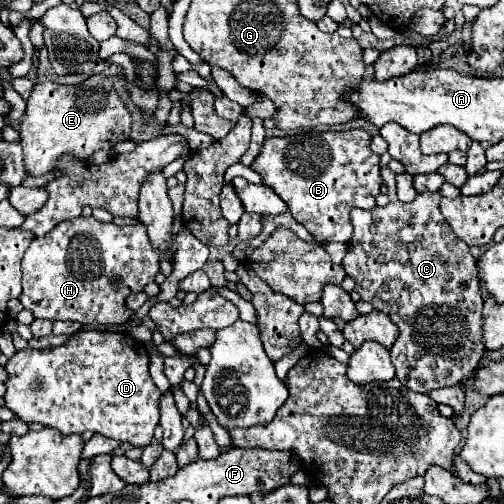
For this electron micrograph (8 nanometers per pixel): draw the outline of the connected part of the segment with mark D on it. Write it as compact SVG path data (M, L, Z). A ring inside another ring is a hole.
M79 331L75 333L65 345L59 345L59 347L51 347L51 349L23 349L23 351L17 351L13 357L9 357L7 365L5 365L5 371L9 375L9 379L5 381L5 387L7 387L7 393L5 393L5 407L11 409L21 421L25 423L41 423L45 427L53 427L53 429L59 429L61 433L65 435L71 435L71 433L85 433L85 431L93 431L93 433L99 433L103 437L111 437L111 439L117 439L117 441L127 441L131 443L133 447L145 447L151 443L153 439L153 431L155 431L155 425L159 423L159 399L161 399L161 393L159 389L155 387L151 375L149 375L149 353L145 349L145 345L137 339L133 339L129 333L111 333L111 331Z

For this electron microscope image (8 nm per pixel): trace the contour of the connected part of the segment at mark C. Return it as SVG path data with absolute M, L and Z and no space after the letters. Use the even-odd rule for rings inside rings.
M419 193L415 201L411 203L389 203L385 207L373 207L369 211L365 209L353 209L351 211L351 221L353 221L353 239L349 241L349 251L343 259L343 267L347 271L349 277L355 279L355 291L361 295L361 299L369 301L377 311L383 311L391 317L391 321L399 327L399 337L397 341L393 343L391 347L391 361L397 369L397 379L401 383L405 383L405 387L409 387L411 391L415 393L429 393L433 389L439 389L439 387L453 387L453 385L459 385L461 381L465 379L471 379L471 375L475 373L483 353L485 353L485 345L483 345L483 317L481 317L481 309L483 309L483 297L481 297L481 291L479 291L479 275L477 275L477 261L473 259L473 255L469 253L469 247L467 243L461 243L461 239L457 239L449 227L449 223L445 223L441 211L439 211L439 201L441 201L441 195L439 193Z

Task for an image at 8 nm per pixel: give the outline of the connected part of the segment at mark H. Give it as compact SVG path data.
M77 217L59 223L45 237L35 237L25 251L21 265L23 293L19 301L25 309L33 311L37 319L77 321L81 325L125 325L133 315L133 311L125 307L125 299L155 281L155 275L159 273L159 255L153 249L143 223L119 227L115 223L99 223L95 217Z

